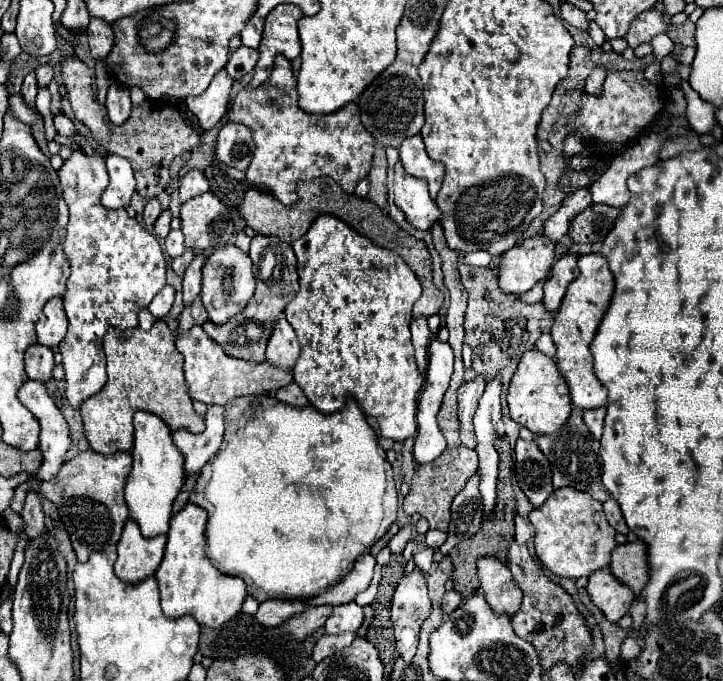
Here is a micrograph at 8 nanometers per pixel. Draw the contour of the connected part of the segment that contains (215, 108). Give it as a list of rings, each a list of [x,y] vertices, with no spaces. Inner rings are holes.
[[[219,70],[203,94],[185,98],[187,108],[197,116],[203,130],[213,128],[229,112],[231,90],[233,90],[233,80],[229,78],[229,74],[225,74],[225,70]]]

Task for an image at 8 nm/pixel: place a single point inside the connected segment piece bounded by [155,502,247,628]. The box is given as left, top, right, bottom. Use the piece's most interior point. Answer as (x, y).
(190, 585)

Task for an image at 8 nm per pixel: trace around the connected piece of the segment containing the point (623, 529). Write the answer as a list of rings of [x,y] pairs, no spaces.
[[[609,498],[607,502],[603,502],[603,510],[605,510],[605,514],[607,514],[607,522],[609,522],[619,534],[629,534],[629,528],[627,528],[627,524],[625,524],[625,520],[623,520],[623,514],[621,514],[621,510],[619,510],[619,506],[617,506],[617,502],[615,502],[613,498]]]

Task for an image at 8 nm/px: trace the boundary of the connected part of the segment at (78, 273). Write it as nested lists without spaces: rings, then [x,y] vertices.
[[[73,150],[71,158],[67,158],[59,170],[59,180],[63,188],[63,198],[69,206],[69,224],[67,238],[63,242],[65,256],[71,266],[71,276],[67,280],[67,292],[63,296],[65,314],[69,318],[69,330],[63,342],[59,344],[59,352],[63,354],[65,368],[65,396],[71,406],[79,408],[79,404],[97,394],[101,386],[107,382],[106,358],[102,350],[102,340],[109,326],[127,330],[137,326],[137,312],[153,300],[153,296],[165,286],[165,256],[161,244],[155,234],[145,230],[135,218],[129,218],[127,212],[115,212],[101,206],[101,194],[109,184],[105,160],[97,154],[89,156],[85,150]]]

